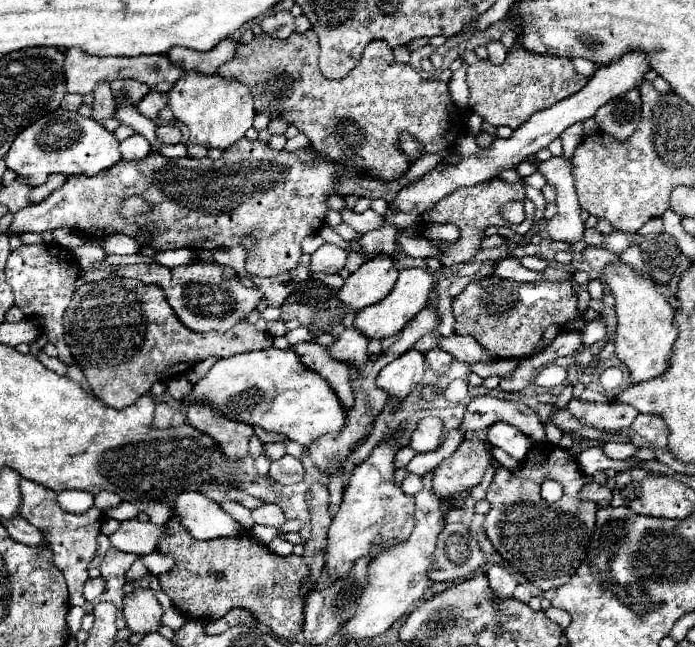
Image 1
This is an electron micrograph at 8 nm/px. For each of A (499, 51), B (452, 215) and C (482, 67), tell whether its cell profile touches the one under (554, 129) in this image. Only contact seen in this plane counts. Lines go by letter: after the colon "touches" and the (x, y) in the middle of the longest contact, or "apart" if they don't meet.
A: apart
B: touches (464, 187)
C: touches (552, 105)

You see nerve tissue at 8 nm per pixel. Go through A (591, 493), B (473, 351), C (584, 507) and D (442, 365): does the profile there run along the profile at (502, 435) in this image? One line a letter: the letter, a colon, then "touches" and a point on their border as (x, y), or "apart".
A: apart
B: apart
C: touches (526, 453)
D: apart

